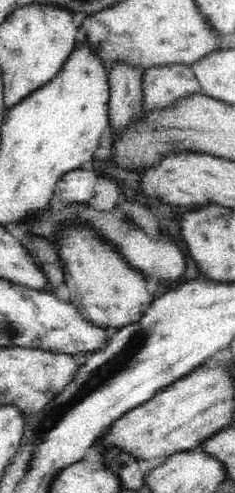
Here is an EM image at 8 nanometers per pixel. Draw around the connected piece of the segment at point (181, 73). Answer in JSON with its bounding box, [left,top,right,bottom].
[142,62,201,109]

